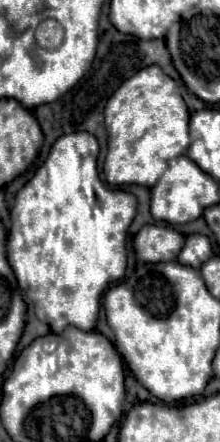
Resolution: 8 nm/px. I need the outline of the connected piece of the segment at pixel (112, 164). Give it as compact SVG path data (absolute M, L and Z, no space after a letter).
M149 65L111 95L105 105L108 150L103 173L113 187L145 185L153 187L165 169L169 155L183 155L189 147L189 111L177 89L177 83L157 65Z

